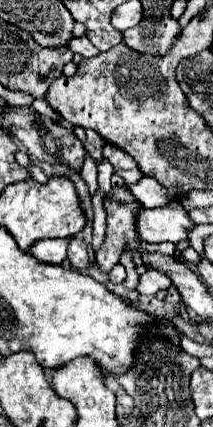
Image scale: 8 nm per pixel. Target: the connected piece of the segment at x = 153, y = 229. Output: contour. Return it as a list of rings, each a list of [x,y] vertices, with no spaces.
[[[171,201],[155,209],[143,209],[137,215],[137,231],[141,239],[149,243],[185,241],[193,227],[195,223],[189,219],[189,213],[179,201]]]

